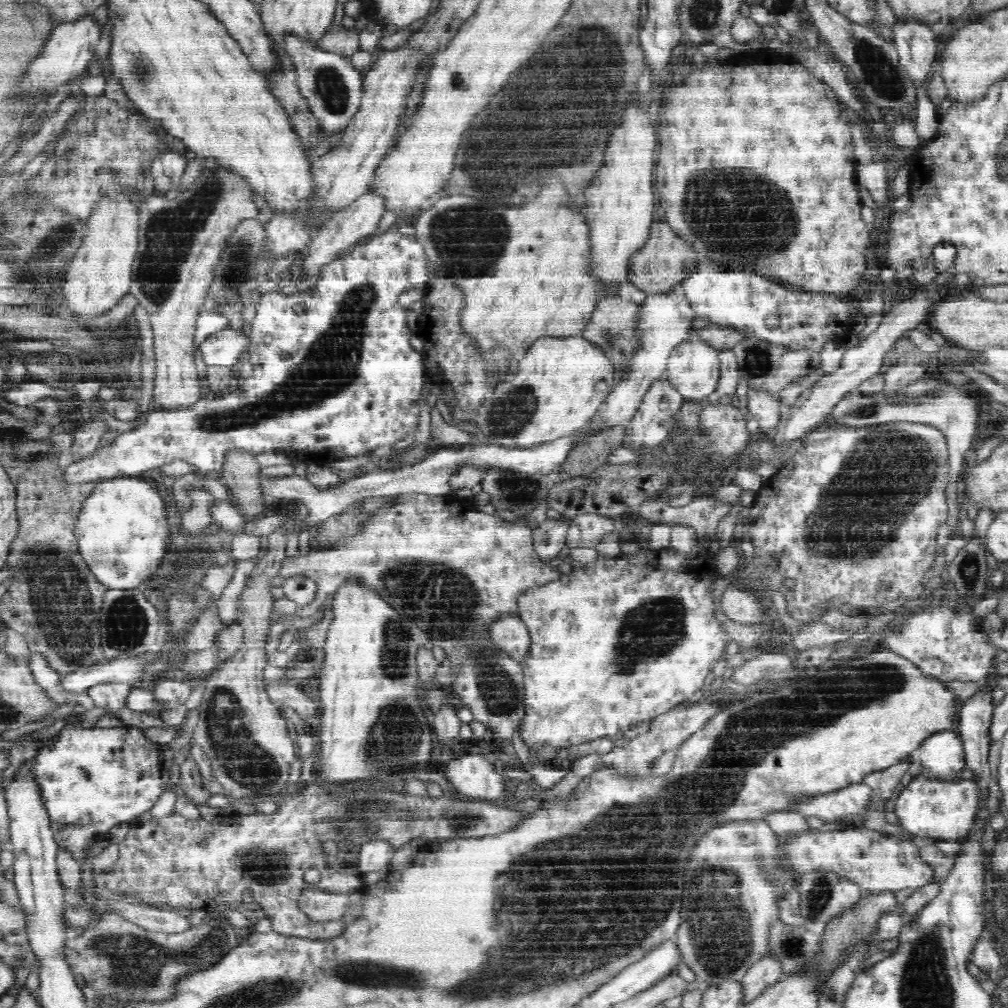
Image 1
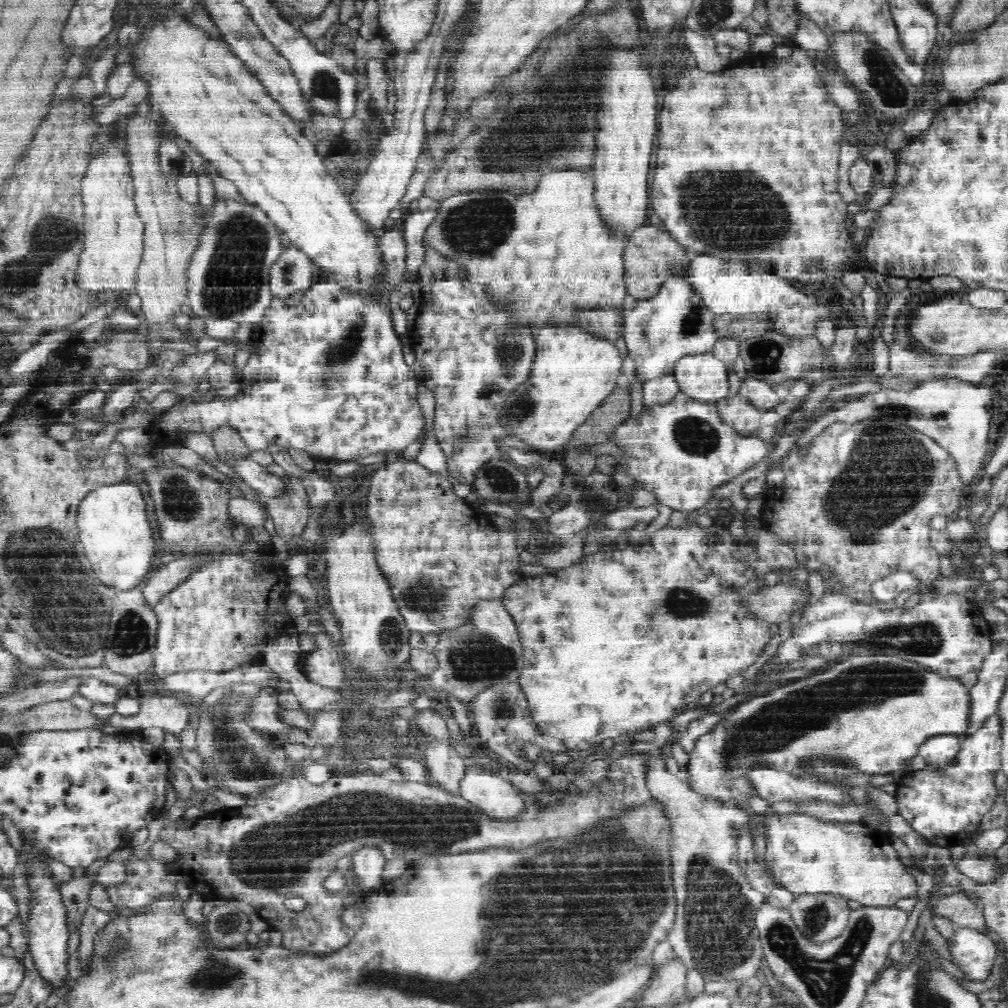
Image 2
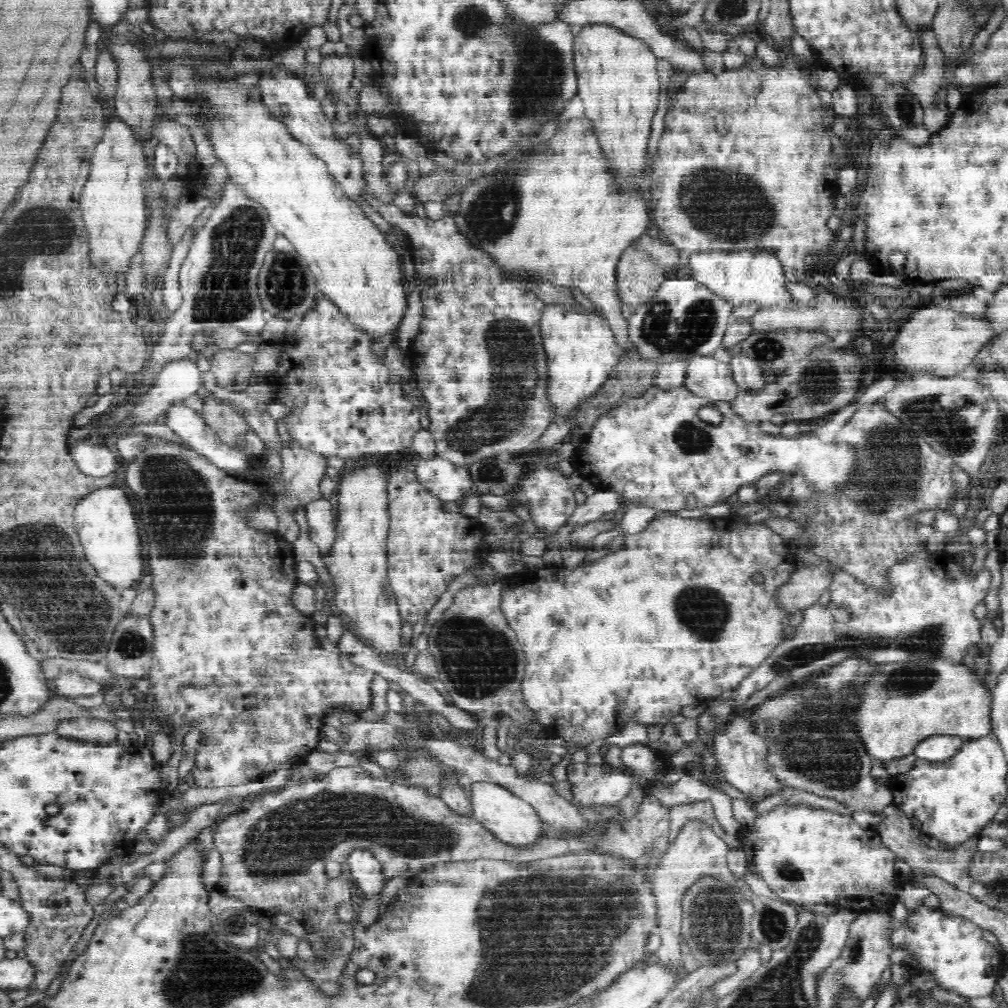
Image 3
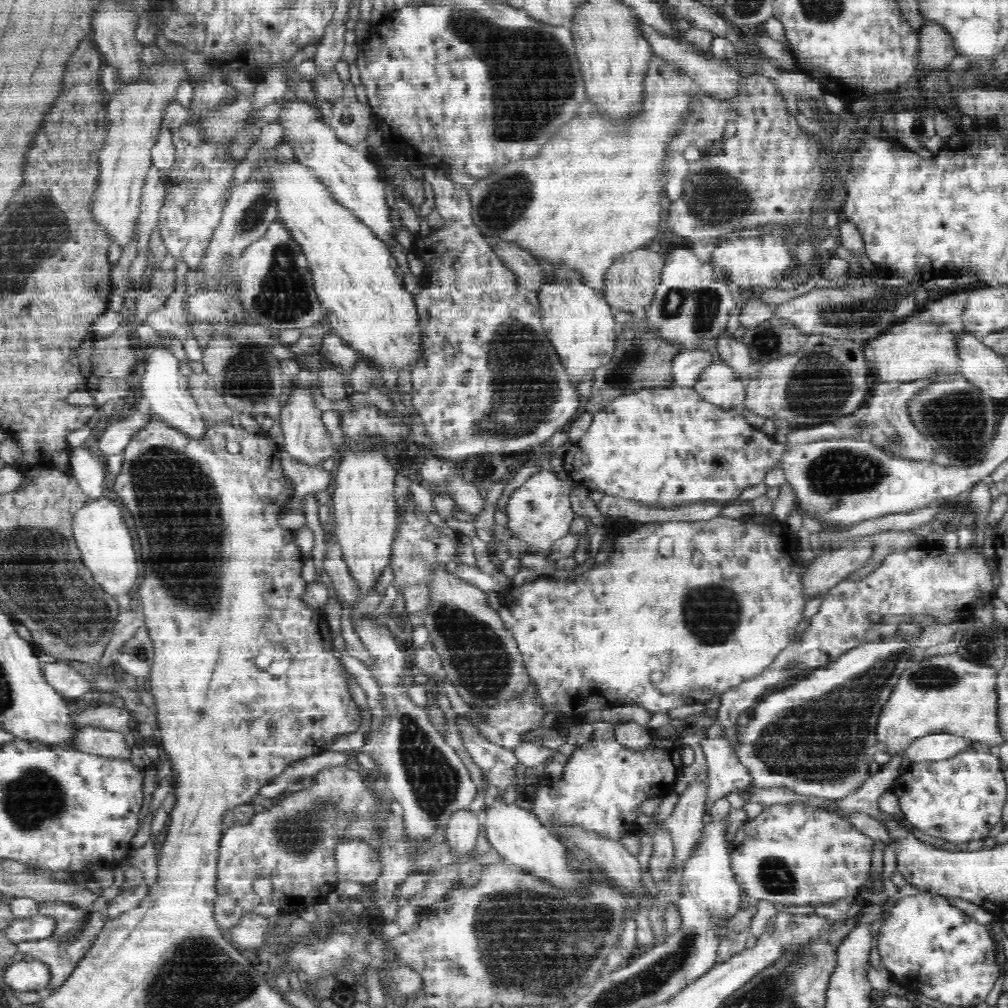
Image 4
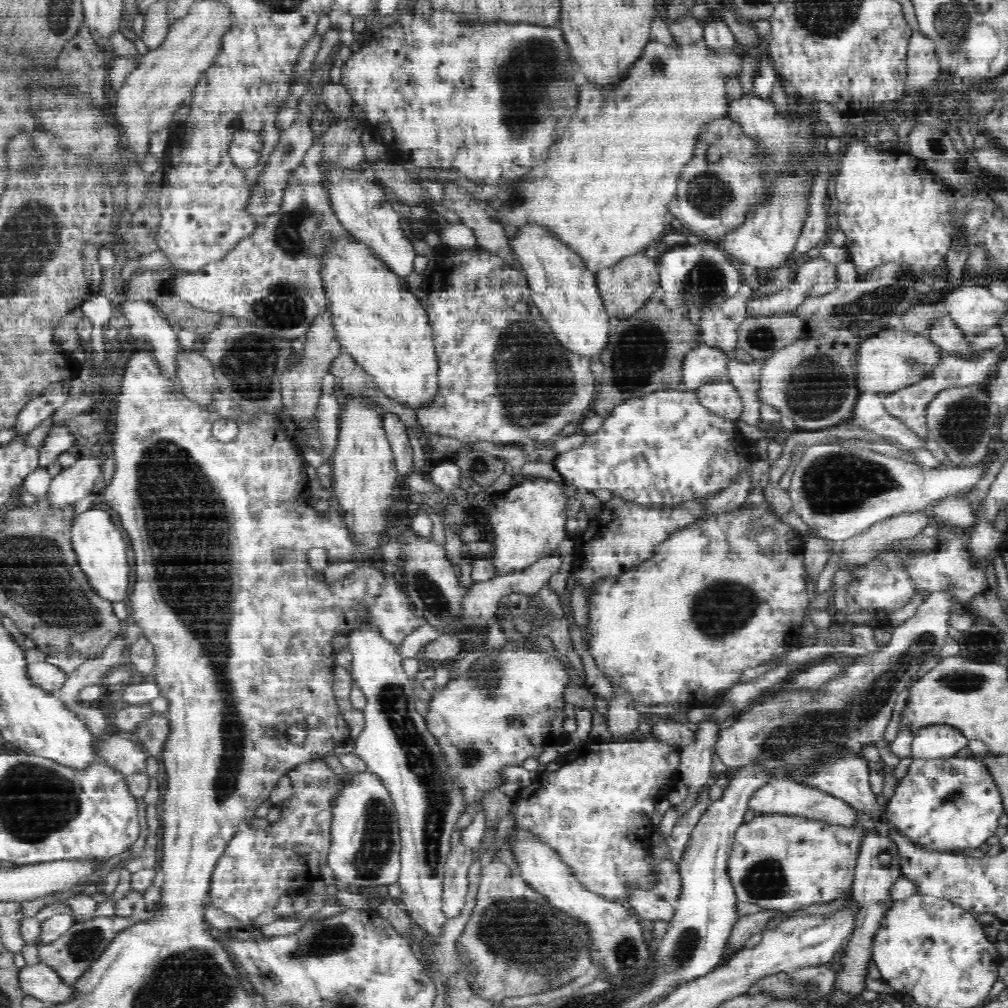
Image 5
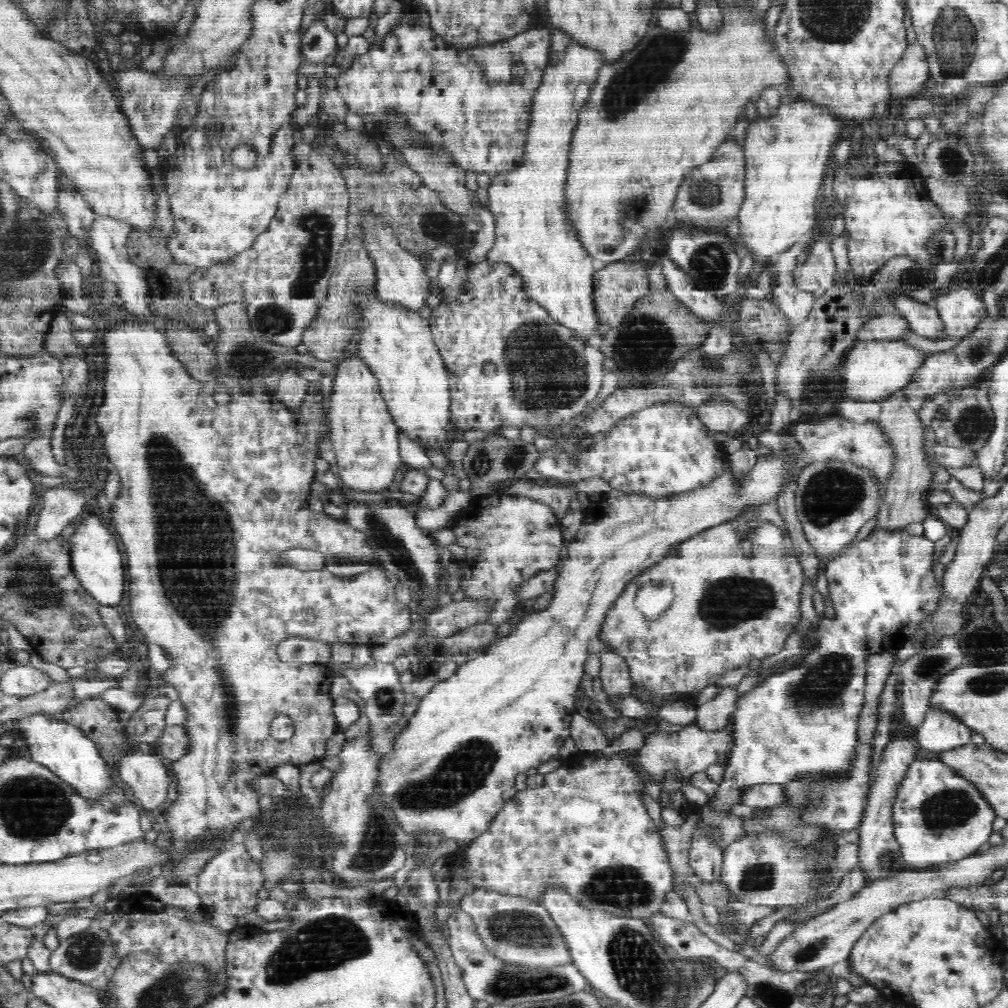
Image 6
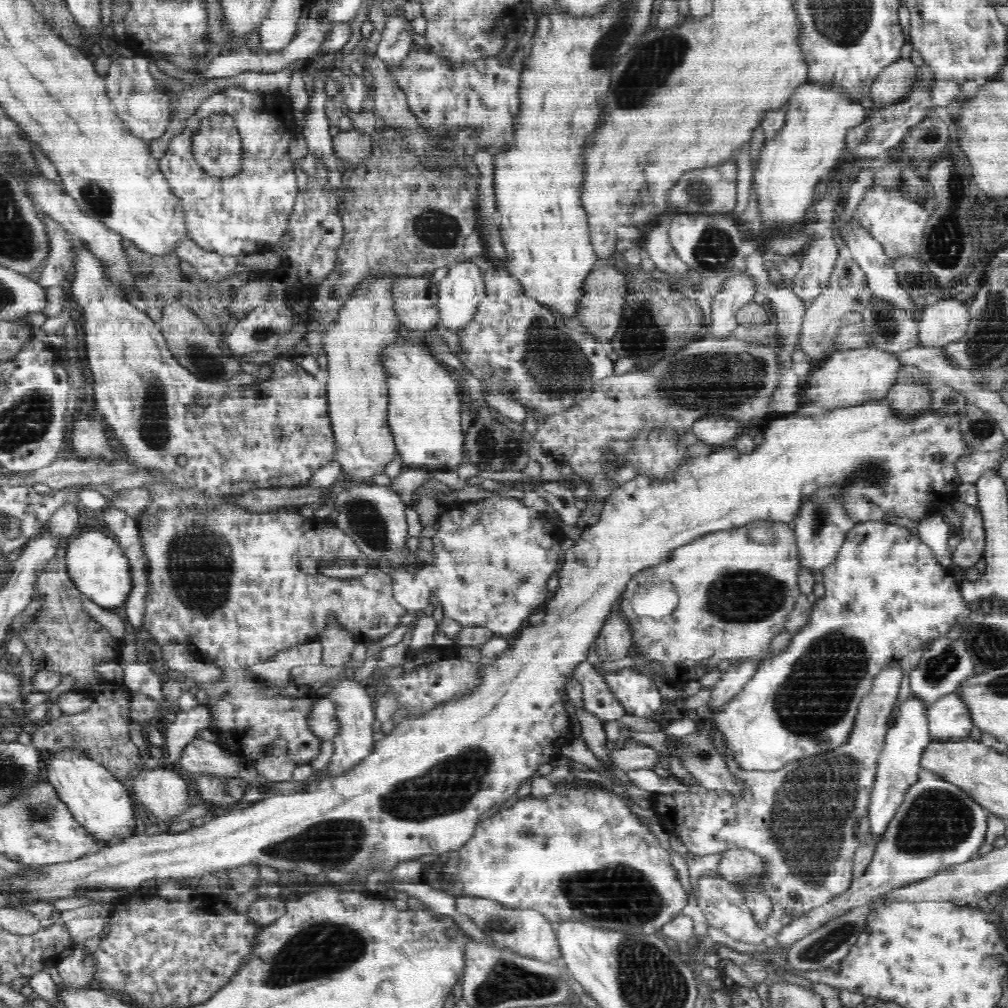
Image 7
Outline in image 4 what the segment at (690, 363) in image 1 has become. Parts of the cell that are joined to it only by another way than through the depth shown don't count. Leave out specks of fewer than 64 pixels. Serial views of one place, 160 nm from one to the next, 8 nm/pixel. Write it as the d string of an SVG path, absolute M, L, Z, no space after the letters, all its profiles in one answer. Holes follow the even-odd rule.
M715 359L702 368L693 390L707 402L732 408L743 403L746 388L747 381L738 378L730 365Z

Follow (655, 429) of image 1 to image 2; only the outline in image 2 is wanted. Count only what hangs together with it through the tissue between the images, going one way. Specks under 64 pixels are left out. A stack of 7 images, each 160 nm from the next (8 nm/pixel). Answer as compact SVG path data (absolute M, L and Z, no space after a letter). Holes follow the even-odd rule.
M673 374L647 380L642 390L642 413L650 413L658 407L674 402L674 398L679 394Z

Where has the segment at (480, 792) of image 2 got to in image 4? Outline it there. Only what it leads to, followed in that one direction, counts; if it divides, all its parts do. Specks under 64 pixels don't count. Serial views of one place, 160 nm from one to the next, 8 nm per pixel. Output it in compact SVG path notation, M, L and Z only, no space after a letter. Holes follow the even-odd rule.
M498 796L483 811L486 816L483 825L488 842L505 858L506 862L515 864L526 873L548 878L556 886L570 888L570 886L578 884L577 878L572 876L571 870L569 870L569 866L566 866L566 860L564 860L564 852L568 848L556 838L552 829L539 819L528 804L523 807L506 804L502 796Z

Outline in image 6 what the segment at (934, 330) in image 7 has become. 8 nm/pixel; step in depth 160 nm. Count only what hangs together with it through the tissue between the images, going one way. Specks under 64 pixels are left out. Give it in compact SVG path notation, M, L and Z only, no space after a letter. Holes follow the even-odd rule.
M962 284L939 294L935 302L940 317L946 322L946 335L950 339L962 339L974 333L991 315L983 296Z

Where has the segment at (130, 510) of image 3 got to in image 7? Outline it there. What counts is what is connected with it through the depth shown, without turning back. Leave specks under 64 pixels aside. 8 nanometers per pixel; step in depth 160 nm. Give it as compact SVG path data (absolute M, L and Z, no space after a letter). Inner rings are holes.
M96 527L94 530L77 532L76 537L67 546L65 556L70 578L76 583L78 590L92 602L104 608L122 606L130 592L130 573L128 573L128 559L122 554L116 538L96 530Z

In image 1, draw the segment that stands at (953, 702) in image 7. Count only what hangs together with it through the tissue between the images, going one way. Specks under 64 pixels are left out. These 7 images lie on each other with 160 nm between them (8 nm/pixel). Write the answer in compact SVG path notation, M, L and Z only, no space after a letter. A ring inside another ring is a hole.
M950 729L935 732L929 738L926 738L921 746L916 750L917 760L922 764L922 770L918 778L926 778L940 783L960 783L962 772L966 769L965 753L960 736Z

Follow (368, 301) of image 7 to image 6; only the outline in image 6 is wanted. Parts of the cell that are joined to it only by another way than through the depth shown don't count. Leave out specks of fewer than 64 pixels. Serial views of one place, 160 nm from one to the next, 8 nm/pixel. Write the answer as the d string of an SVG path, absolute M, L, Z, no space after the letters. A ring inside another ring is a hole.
M358 356L346 359L335 376L332 406L326 422L328 422L328 436L333 442L333 450L336 456L333 469L342 482L343 488L350 490L350 492L384 492L392 487L395 481L394 474L405 468L405 463L402 462L400 453L398 453L399 427L394 422L381 396L377 380L366 368L366 365L358 359Z

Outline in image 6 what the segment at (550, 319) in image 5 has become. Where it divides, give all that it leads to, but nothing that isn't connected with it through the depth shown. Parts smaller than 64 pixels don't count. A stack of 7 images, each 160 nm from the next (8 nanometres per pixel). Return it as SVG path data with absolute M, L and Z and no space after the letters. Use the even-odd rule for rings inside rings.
M553 32L550 64L534 97L524 164L512 173L495 176L486 188L488 206L495 218L495 243L487 258L510 264L522 276L528 297L572 336L588 342L602 324L594 301L595 271L593 260L564 221L562 190L570 136L578 110L596 82L602 58L594 50L578 48L580 45L572 44L566 33Z

